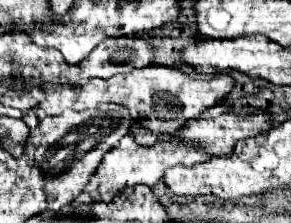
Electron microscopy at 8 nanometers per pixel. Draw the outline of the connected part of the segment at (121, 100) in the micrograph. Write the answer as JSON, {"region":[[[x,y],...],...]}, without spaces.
{"region":[[[147,66],[147,68],[141,68],[141,70],[133,70],[133,72],[129,72],[129,74],[121,74],[121,76],[113,76],[113,78],[109,78],[109,80],[101,80],[101,78],[91,78],[91,80],[87,80],[87,84],[83,84],[83,86],[77,87],[68,87],[62,86],[61,90],[71,90],[75,96],[73,96],[73,100],[75,100],[75,108],[77,110],[71,111],[80,111],[84,110],[84,108],[95,108],[95,106],[99,106],[99,104],[103,104],[103,102],[109,102],[109,104],[121,104],[121,106],[125,106],[127,110],[129,110],[129,114],[133,116],[133,120],[137,120],[137,122],[141,122],[147,130],[151,130],[151,132],[175,132],[175,130],[179,130],[179,122],[181,120],[189,120],[189,118],[197,118],[201,112],[205,112],[207,108],[211,108],[211,106],[215,106],[225,94],[229,94],[231,92],[231,88],[233,88],[233,78],[231,76],[213,76],[213,78],[207,78],[207,80],[203,80],[203,78],[189,78],[187,74],[183,74],[181,70],[175,70],[175,68],[163,68],[163,66]]]}

